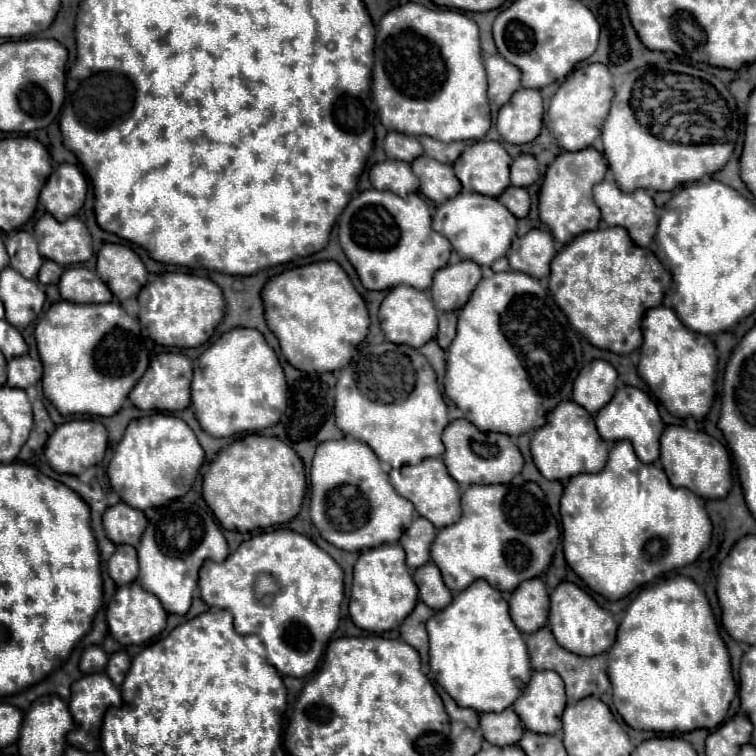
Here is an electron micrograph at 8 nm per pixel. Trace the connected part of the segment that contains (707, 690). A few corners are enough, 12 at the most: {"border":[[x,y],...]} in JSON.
{"border":[[643,588],[609,648],[635,730],[723,722],[737,686],[705,592]]}

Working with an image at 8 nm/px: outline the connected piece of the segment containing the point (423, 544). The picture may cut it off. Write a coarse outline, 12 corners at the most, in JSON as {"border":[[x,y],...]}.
{"border":[[415,518],[399,540],[407,566],[429,562],[435,528]]}

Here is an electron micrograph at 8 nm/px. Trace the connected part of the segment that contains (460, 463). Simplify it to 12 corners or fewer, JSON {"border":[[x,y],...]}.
{"border":[[465,418],[441,458],[459,484],[509,484],[523,468],[511,436]]}

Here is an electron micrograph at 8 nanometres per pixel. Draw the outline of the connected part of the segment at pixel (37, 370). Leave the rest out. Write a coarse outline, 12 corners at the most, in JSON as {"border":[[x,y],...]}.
{"border":[[29,354],[7,362],[7,386],[27,390],[41,380]]}

